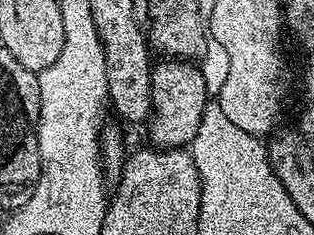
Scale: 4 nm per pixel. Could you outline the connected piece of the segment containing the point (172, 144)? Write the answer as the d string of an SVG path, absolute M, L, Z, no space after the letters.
M159 60L151 68L151 116L145 129L151 137L150 145L161 150L177 150L190 147L191 142L197 136L197 128L205 120L206 106L209 101L209 93L206 88L205 78L200 67L193 62L181 62L178 60Z

